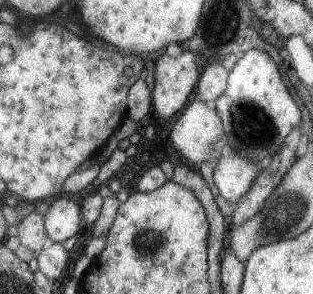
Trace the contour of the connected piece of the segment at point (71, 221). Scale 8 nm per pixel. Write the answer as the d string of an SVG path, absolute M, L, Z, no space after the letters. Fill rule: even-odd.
M58 196L44 215L44 228L49 242L61 243L80 230L80 207L68 198Z

